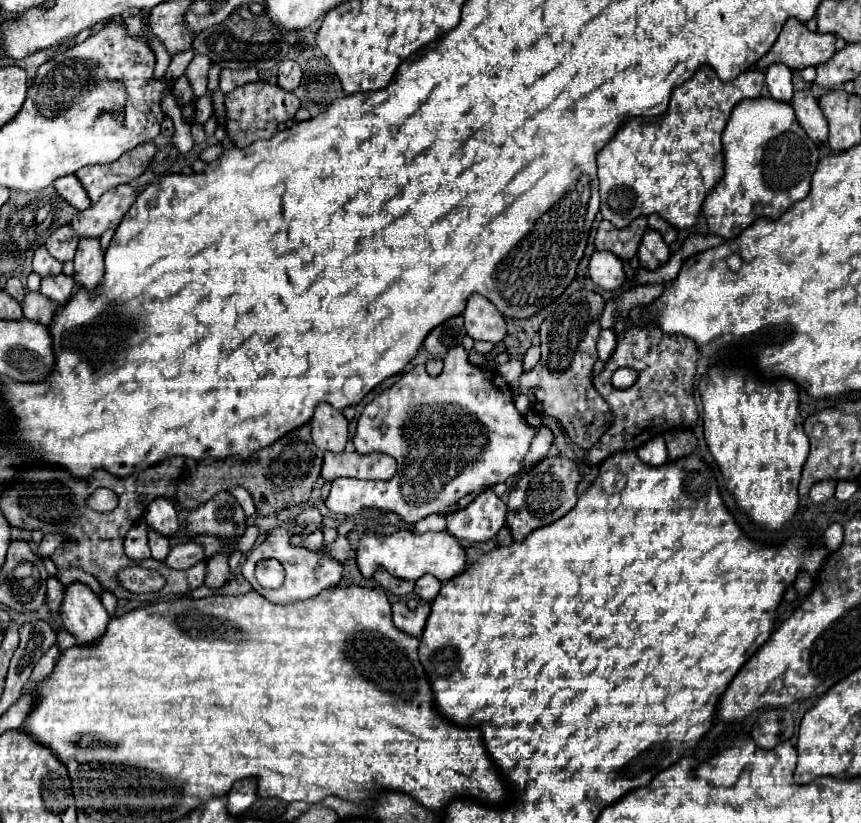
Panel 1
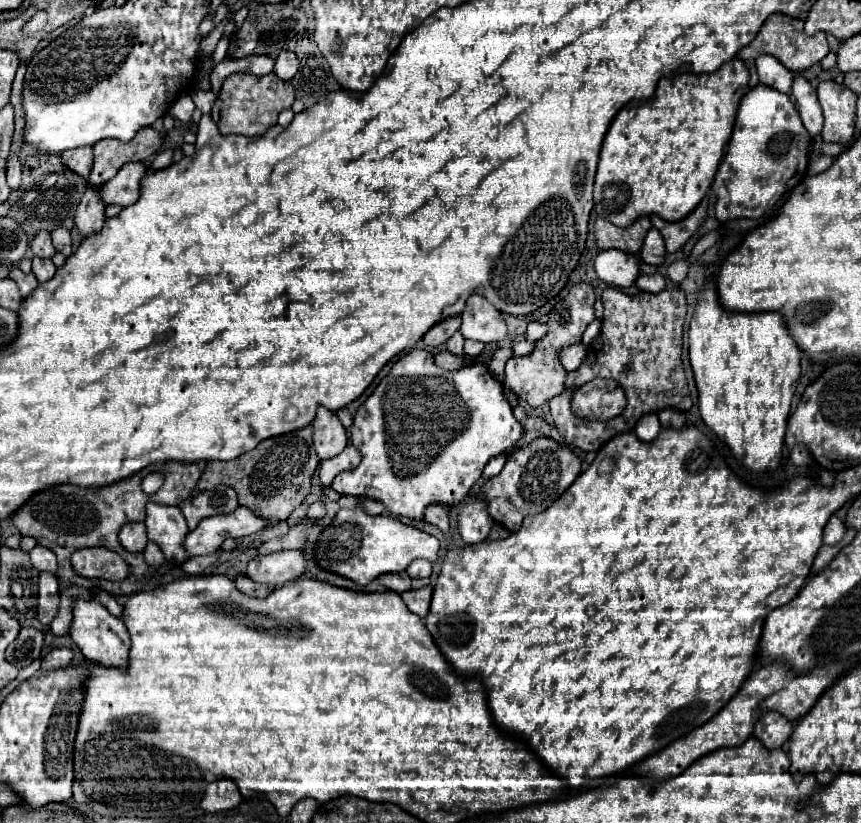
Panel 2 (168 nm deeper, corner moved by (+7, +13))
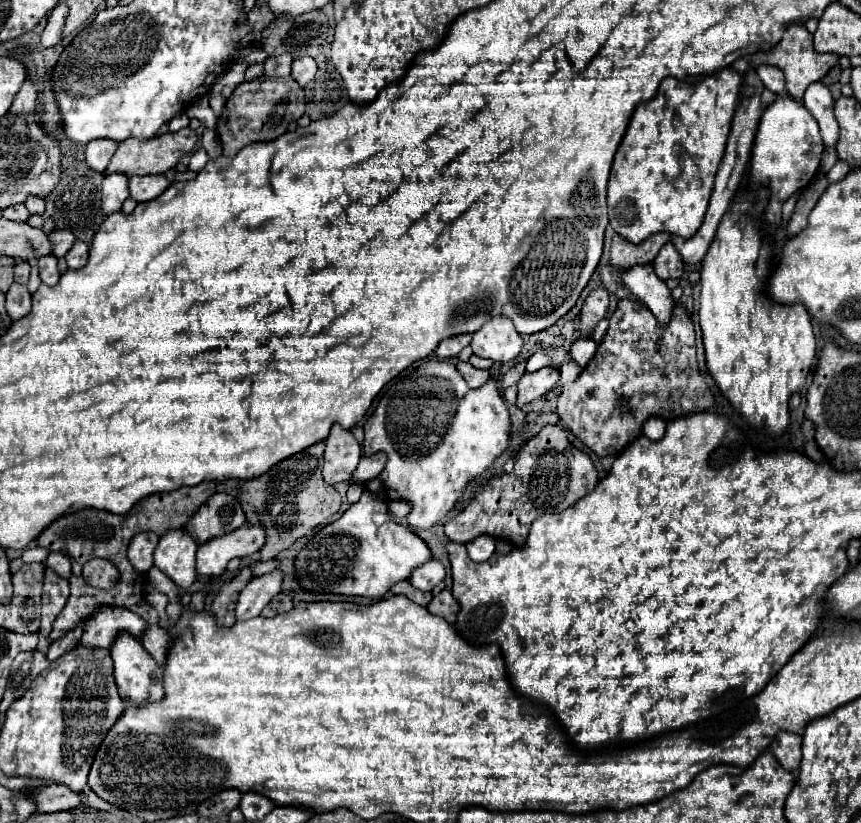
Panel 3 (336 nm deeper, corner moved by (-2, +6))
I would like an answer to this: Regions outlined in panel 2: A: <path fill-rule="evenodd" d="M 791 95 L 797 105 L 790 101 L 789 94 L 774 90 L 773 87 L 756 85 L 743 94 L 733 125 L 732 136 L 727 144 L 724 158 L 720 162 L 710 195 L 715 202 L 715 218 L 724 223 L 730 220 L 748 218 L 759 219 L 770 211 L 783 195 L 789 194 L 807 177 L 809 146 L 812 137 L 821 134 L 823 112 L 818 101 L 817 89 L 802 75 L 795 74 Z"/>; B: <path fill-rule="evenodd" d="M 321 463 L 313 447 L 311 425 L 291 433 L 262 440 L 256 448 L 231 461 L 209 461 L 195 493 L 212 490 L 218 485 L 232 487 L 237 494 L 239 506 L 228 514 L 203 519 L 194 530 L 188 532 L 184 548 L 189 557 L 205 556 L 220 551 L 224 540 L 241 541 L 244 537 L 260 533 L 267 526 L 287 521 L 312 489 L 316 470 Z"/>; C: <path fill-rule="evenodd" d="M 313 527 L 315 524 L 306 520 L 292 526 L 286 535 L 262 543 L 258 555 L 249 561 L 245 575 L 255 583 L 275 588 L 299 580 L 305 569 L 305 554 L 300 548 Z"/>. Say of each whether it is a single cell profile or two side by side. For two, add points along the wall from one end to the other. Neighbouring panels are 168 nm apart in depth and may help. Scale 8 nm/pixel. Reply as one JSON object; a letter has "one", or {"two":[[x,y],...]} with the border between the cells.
{"A":{"two":[[796,105],[800,120],[811,137]]},"B":{"two":[[239,506],[245,506],[251,510],[267,525]]},"C":{"two":[[299,550],[283,549],[258,554]]}}

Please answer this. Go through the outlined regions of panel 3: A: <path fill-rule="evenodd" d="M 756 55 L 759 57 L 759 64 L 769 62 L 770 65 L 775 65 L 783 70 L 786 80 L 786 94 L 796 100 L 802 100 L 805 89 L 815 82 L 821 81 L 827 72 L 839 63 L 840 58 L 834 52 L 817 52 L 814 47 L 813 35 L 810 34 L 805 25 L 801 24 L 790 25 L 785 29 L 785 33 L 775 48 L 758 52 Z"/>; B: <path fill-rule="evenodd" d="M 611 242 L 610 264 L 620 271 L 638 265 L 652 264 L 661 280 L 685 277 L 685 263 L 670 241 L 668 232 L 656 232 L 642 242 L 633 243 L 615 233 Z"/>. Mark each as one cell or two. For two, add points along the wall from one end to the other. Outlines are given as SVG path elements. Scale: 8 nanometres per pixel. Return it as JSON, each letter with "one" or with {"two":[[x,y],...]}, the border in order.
{"A":"one","B":{"two":[[669,241],[658,250],[652,263]]}}

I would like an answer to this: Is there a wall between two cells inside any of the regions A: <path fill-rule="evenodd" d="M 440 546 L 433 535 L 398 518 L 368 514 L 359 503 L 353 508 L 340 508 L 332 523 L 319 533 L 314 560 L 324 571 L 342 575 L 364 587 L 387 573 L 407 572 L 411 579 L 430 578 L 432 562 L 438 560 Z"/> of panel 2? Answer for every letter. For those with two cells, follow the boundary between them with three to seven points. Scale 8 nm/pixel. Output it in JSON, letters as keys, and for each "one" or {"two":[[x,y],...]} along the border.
{"A":{"two":[[431,562],[427,558],[414,558],[404,569],[405,571]]}}

